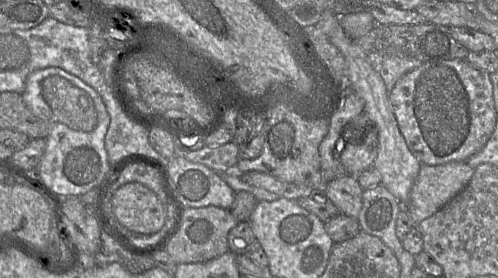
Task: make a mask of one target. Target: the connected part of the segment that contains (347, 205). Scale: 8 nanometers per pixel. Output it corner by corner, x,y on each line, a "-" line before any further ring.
348,174
335,178
325,186
327,196
340,213
355,219
361,211
363,191
357,177

